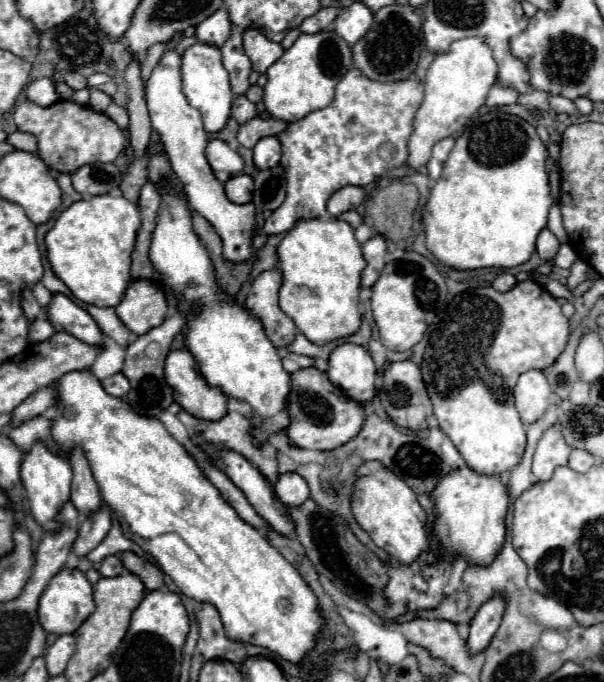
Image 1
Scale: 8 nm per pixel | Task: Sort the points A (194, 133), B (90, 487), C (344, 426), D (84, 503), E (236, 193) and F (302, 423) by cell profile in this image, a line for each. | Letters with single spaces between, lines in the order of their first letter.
A
B D
C F
E

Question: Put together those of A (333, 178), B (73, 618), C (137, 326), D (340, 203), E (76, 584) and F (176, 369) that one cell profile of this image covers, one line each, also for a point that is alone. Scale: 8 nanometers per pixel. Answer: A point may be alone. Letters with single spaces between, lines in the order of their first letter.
A
B E
C
D
F

